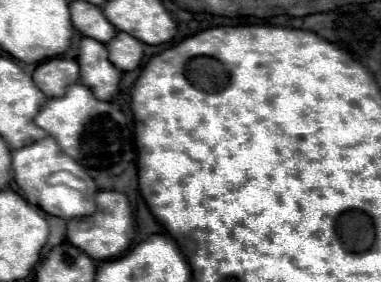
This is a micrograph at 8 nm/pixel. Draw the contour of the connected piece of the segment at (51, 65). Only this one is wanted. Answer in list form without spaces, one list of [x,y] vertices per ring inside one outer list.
[[[67,58],[45,60],[33,72],[33,82],[37,82],[37,88],[49,98],[65,94],[67,86],[71,86],[77,80],[79,80],[79,66],[75,60]]]

